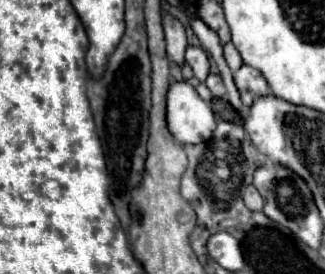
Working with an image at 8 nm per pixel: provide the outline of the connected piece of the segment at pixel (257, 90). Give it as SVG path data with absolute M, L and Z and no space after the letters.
M242 65L234 73L234 83L236 83L236 87L240 91L240 99L246 107L250 107L256 97L270 93L270 87L268 87L264 75L250 65Z

